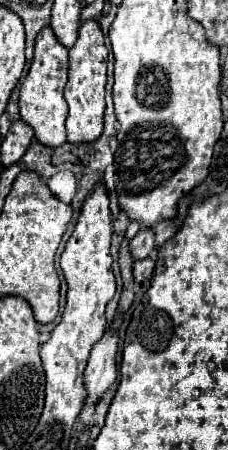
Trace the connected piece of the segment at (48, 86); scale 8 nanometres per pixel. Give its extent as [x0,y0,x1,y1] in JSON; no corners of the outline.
[19,27,69,147]

